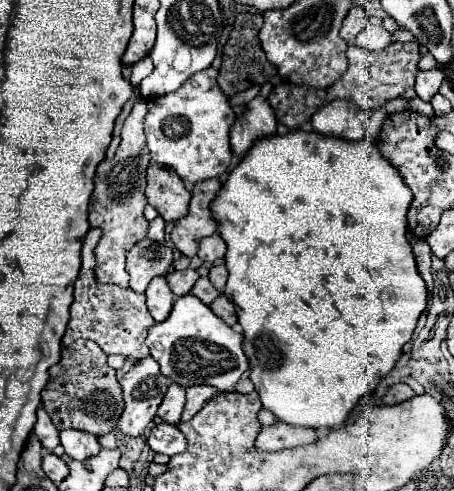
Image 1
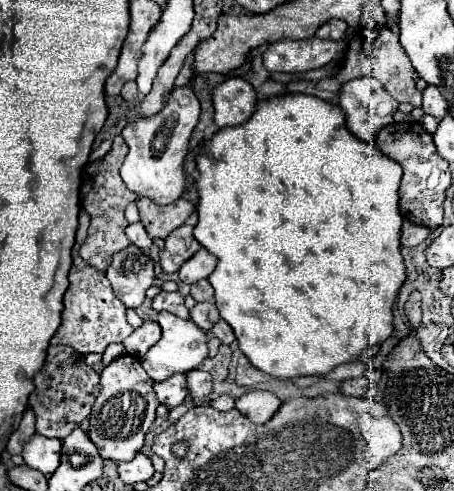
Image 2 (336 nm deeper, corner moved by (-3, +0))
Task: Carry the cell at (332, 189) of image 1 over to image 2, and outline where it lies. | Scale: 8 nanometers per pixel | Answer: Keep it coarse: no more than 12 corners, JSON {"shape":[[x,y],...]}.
{"shape":[[302,93],[198,153],[256,369],[390,337],[402,167]]}

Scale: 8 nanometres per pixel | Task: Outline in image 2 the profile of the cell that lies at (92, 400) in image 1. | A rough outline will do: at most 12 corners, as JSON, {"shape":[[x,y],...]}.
{"shape":[[66,345],[46,349],[28,405],[62,439],[98,397],[98,373]]}

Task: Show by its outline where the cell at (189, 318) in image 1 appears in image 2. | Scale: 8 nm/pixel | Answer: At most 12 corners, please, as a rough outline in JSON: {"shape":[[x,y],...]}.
{"shape":[[158,313],[162,337],[142,357],[150,379],[188,373],[208,357],[190,319]]}

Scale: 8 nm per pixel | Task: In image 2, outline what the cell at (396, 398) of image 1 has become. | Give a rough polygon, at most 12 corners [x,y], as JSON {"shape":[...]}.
{"shape":[[366,377],[342,381],[340,391],[366,397],[372,383]]}

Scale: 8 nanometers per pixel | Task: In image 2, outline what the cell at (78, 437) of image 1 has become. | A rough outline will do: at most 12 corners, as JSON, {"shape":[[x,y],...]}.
{"shape":[[32,435],[22,449],[28,467],[52,475],[62,443]]}

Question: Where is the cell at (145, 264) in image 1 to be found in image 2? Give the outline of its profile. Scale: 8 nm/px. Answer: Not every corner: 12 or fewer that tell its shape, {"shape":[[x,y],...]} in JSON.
{"shape":[[128,245],[112,255],[106,277],[126,307],[140,307],[154,261]]}

